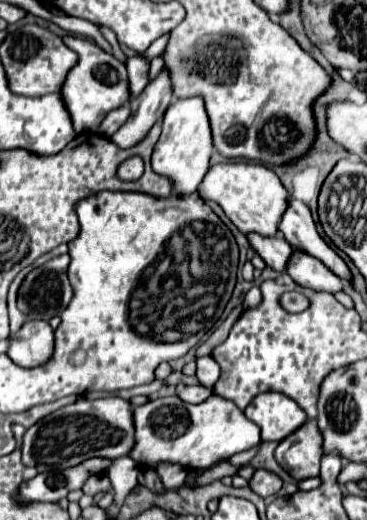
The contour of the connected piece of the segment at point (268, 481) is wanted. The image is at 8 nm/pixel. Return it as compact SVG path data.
M259 468L255 472L255 476L251 478L251 482L249 482L249 486L253 488L253 492L257 492L263 498L273 496L275 492L279 492L281 490L281 484L283 484L281 478L277 474L265 470L265 468Z

